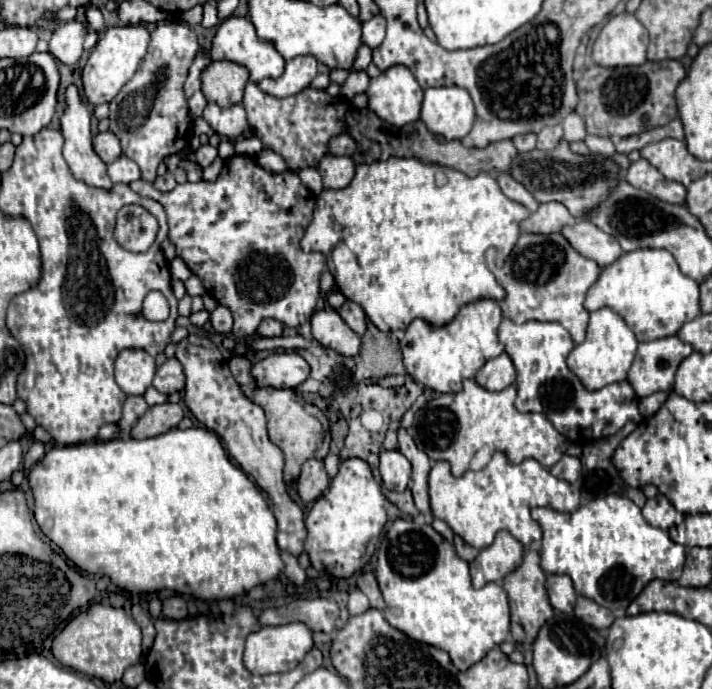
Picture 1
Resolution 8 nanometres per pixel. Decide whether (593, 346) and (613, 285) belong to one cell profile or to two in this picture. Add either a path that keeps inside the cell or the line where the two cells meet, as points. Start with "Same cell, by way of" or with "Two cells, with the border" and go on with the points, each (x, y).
Two cells, with the border (590, 313), (603, 308), (612, 309), (612, 311), (618, 313), (626, 321), (628, 327), (632, 328), (639, 342)

